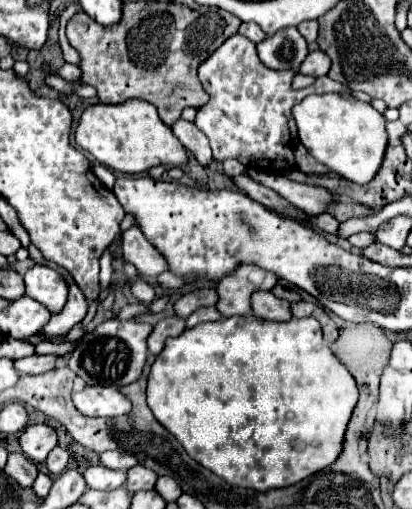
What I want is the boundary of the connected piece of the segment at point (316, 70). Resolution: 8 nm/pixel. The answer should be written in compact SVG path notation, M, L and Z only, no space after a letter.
M313 50L313 52L309 52L307 54L307 58L305 58L305 62L301 64L301 74L307 74L307 76L315 76L315 78L319 78L319 76L325 76L327 72L329 72L329 68L331 68L331 62L329 62L329 58L325 56L325 52L321 52L321 50Z

